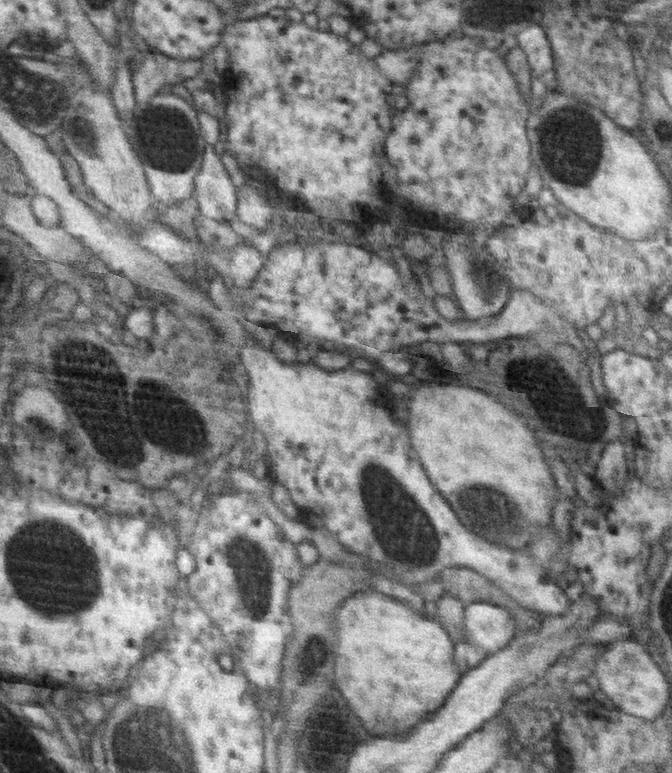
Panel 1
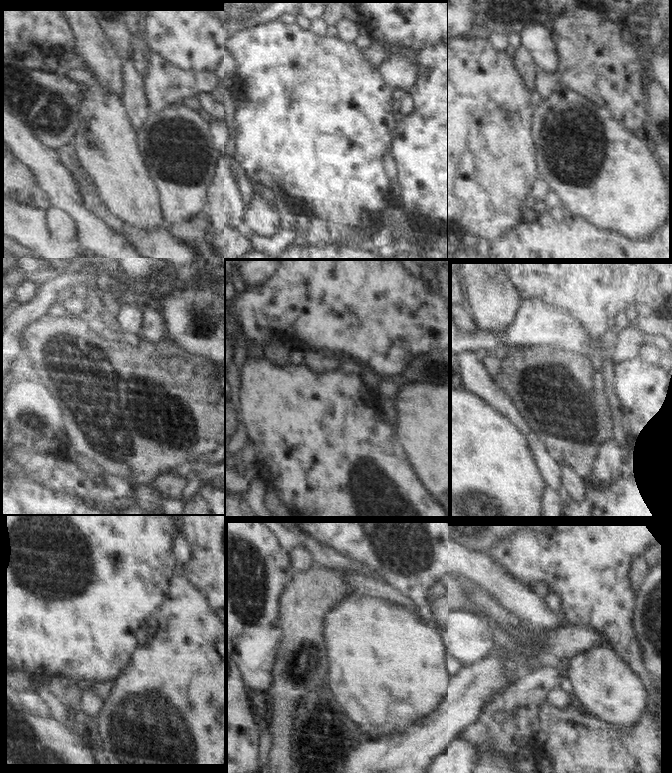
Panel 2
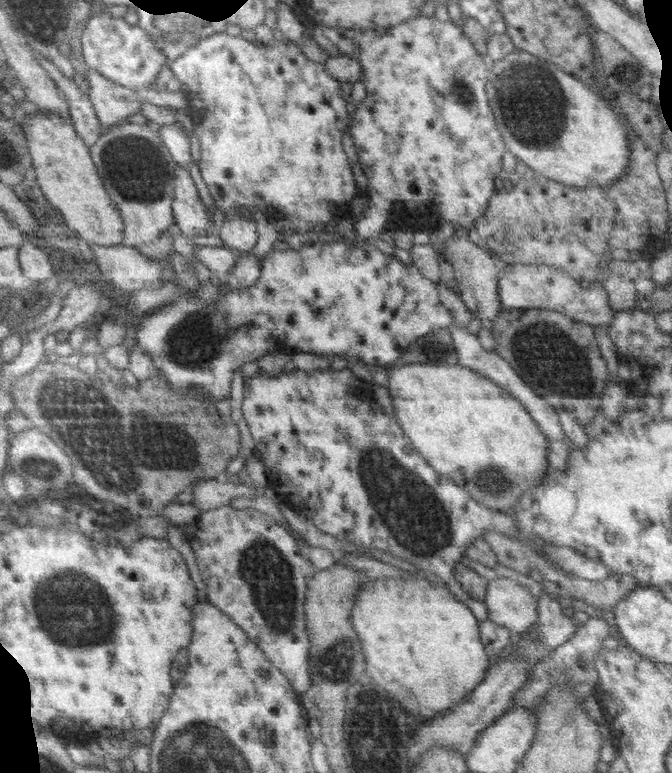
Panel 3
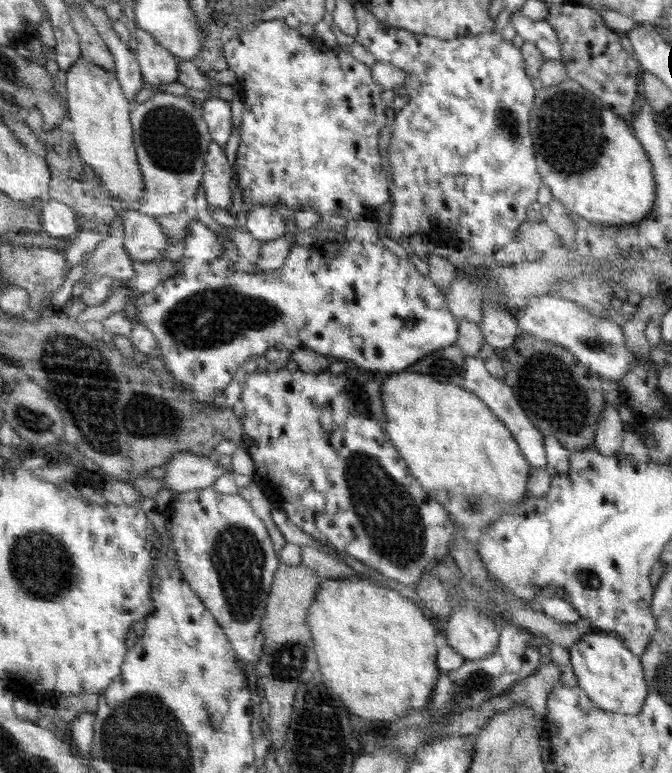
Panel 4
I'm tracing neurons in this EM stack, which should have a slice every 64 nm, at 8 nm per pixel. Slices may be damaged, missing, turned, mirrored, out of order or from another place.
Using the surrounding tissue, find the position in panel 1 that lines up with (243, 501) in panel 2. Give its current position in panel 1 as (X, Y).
(250, 501)

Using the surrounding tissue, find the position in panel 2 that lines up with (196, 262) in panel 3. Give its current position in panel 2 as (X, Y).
(221, 251)

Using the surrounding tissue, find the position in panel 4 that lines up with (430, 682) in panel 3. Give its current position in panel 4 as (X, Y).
(382, 693)

